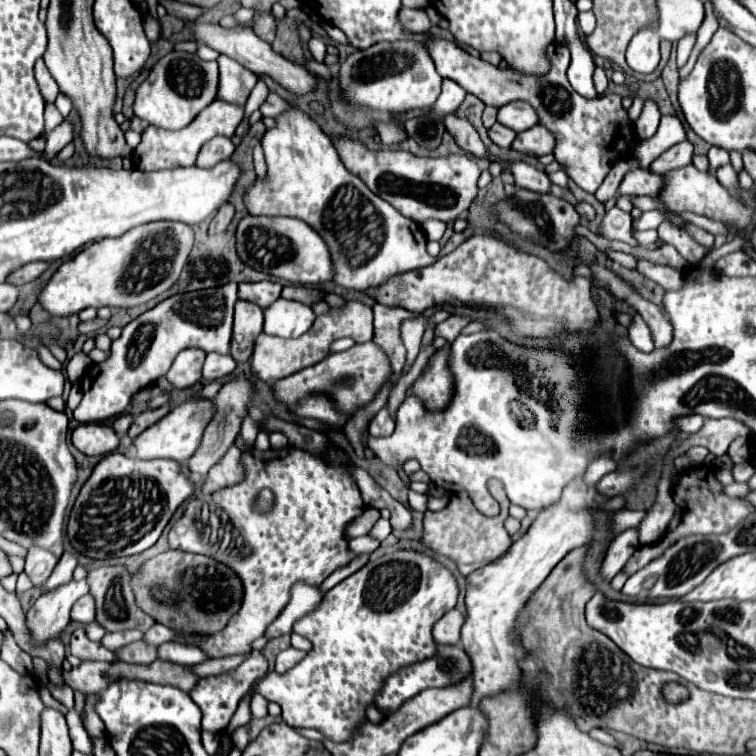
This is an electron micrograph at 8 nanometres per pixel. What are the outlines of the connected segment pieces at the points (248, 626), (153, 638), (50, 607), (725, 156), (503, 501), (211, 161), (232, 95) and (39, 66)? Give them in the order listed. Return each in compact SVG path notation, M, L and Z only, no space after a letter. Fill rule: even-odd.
M283 447L269 451L251 449L243 453L243 465L245 465L245 479L241 483L225 487L209 497L207 495L193 497L183 517L169 531L171 549L211 555L213 559L235 569L235 573L241 577L245 585L245 601L237 611L237 615L227 623L227 627L221 633L203 637L201 649L209 657L225 657L251 651L251 643L265 633L265 629L281 615L281 611L289 603L291 589L295 583L303 581L307 585L317 587L335 569L347 567L357 557L357 553L349 549L345 529L365 511L365 503L353 477L345 469L331 467L323 459L305 453L297 447ZM261 489L271 489L275 497L273 507L265 513L255 511L255 501Z
M155 623L143 637L143 641L147 643L155 643L155 645L161 645L161 643L167 643L167 641L177 641L177 631L173 631L171 627L167 625L161 625L161 623Z
M71 579L65 585L59 585L53 591L43 593L35 605L27 611L29 627L33 629L33 637L57 637L71 621L71 607L77 599L89 593L89 581Z
M711 147L709 153L707 153L707 157L709 157L709 163L711 163L711 169L713 169L713 171L715 171L717 167L729 163L729 153L727 153L725 149L721 149L721 147Z
M489 481L489 493L501 505L501 513L495 515L495 517L487 517L481 511L477 511L471 497L465 491L461 491L461 493L451 497L451 501L449 501L449 505L445 509L441 509L437 513L427 511L425 519L423 519L421 543L427 549L433 549L435 553L453 559L457 563L457 569L463 575L467 575L467 571L479 569L479 567L495 561L513 543L509 533L503 529L503 513L507 513L507 509L509 509L509 499L505 497L505 493L501 489L501 483L499 481Z
M213 137L211 141L207 141L201 147L195 165L197 167L213 167L213 165L217 165L217 161L229 159L233 155L233 151L235 151L235 145L231 143L231 139L227 139L227 137Z
M219 55L217 63L219 63L217 99L245 107L247 97L257 83L255 73L251 73L249 69L245 69L243 65L239 65L237 61L233 61L225 55Z
M39 59L35 63L35 79L37 79L37 85L39 85L39 91L45 99L45 103L53 103L55 97L59 95L59 89L57 89L57 83L53 81L51 73L45 69L45 63L43 59Z

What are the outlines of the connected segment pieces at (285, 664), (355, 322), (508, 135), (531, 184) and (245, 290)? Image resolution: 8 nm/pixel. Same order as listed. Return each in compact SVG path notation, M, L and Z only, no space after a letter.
M397 551L369 561L335 585L317 609L293 625L293 631L307 637L313 649L309 653L295 647L281 651L275 669L289 671L267 673L257 683L257 693L281 705L281 717L287 725L313 727L325 733L327 739L347 741L391 673L435 655L431 629L457 605L457 597L455 577L425 553Z
M347 301L341 307L329 307L327 313L319 315L313 323L313 327L309 329L309 333L305 333L305 337L293 339L293 341L285 341L279 337L269 337L265 333L261 333L255 341L255 349L253 349L253 357L251 357L251 367L253 367L253 375L269 381L269 379L283 379L289 377L305 367L311 367L315 363L319 363L321 359L327 357L329 353L329 345L335 339L341 337L353 337L357 343L367 343L373 339L373 313L371 307L359 303L359 301Z
M495 123L495 125L489 129L489 137L491 137L491 141L493 141L495 145L499 145L499 147L511 147L513 139L517 137L517 133L515 133L513 129L501 125L501 123Z
M509 161L509 169L515 177L515 185L521 189L533 189L533 191L549 191L549 177L545 171L539 171L537 167L525 163L525 161Z
M259 281L259 283L239 283L239 299L257 303L261 309L267 309L281 297L283 285L277 281Z

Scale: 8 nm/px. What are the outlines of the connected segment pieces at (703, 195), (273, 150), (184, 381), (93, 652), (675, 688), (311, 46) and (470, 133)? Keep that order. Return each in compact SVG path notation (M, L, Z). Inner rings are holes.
M693 165L661 173L661 181L663 181L663 187L657 197L631 197L633 205L639 207L641 211L649 211L649 209L669 209L675 213L693 211L699 215L707 215L711 219L719 219L723 223L731 221L737 225L737 229L747 227L751 221L751 215L753 215L751 209L747 209L737 199L733 199L729 191L711 173L701 173Z
M291 105L287 111L277 115L275 127L265 131L261 145L263 145L265 161L267 161L267 179L255 181L255 185L249 189L245 197L247 211L251 215L289 215L313 225L313 229L317 229L317 233L325 237L325 243L329 245L333 253L333 261L337 265L337 279L333 281L337 285L345 289L363 291L367 287L377 287L385 283L389 277L397 273L421 269L437 261L425 249L427 239L425 239L423 229L419 229L417 223L413 223L411 219L395 211L387 201L371 193L357 175L349 173L337 149L333 147L331 139L299 107Z
M185 349L175 357L171 369L165 373L165 379L171 383L173 389L191 387L201 379L203 361L205 361L205 351Z
M77 627L71 635L71 653L79 659L91 659L91 661L109 661L115 663L117 657L109 649L105 649L99 641L91 641L85 633L85 627Z
M669 683L665 685L665 697L671 701L671 703L677 703L677 701L683 701L687 697L687 689L683 685L677 685L677 683Z
M313 37L308 42L308 49L315 61L323 61L323 57L325 57L325 43L321 41L321 39L317 39L317 37Z
M449 115L449 117L445 117L445 127L447 127L447 131L455 137L455 143L457 143L463 151L473 153L473 155L477 155L477 157L489 157L491 161L497 161L495 157L491 157L491 155L487 153L483 141L479 139L479 135L477 135L477 131L473 129L473 125L469 125L469 121L459 119L459 117L455 117L455 115Z

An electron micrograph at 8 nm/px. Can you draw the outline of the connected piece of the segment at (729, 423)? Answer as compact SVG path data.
M707 419L703 429L699 433L693 433L689 437L687 443L683 443L675 453L673 457L679 457L681 453L685 453L689 447L693 445L703 445L707 447L713 455L721 457L727 453L729 445L733 439L737 437L749 437L751 429L743 423L743 421L737 421L737 419Z

